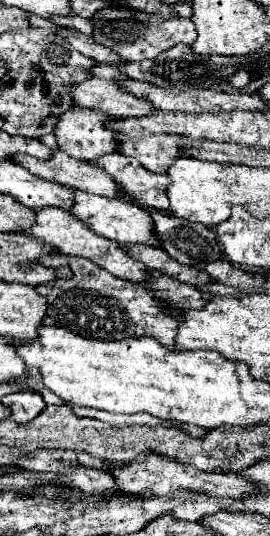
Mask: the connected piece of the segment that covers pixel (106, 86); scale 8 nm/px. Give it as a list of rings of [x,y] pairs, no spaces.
[[[91,78],[73,86],[73,102],[77,102],[81,108],[103,110],[119,118],[141,118],[159,112],[149,100],[137,98],[131,92],[119,88],[115,82],[99,78]]]

